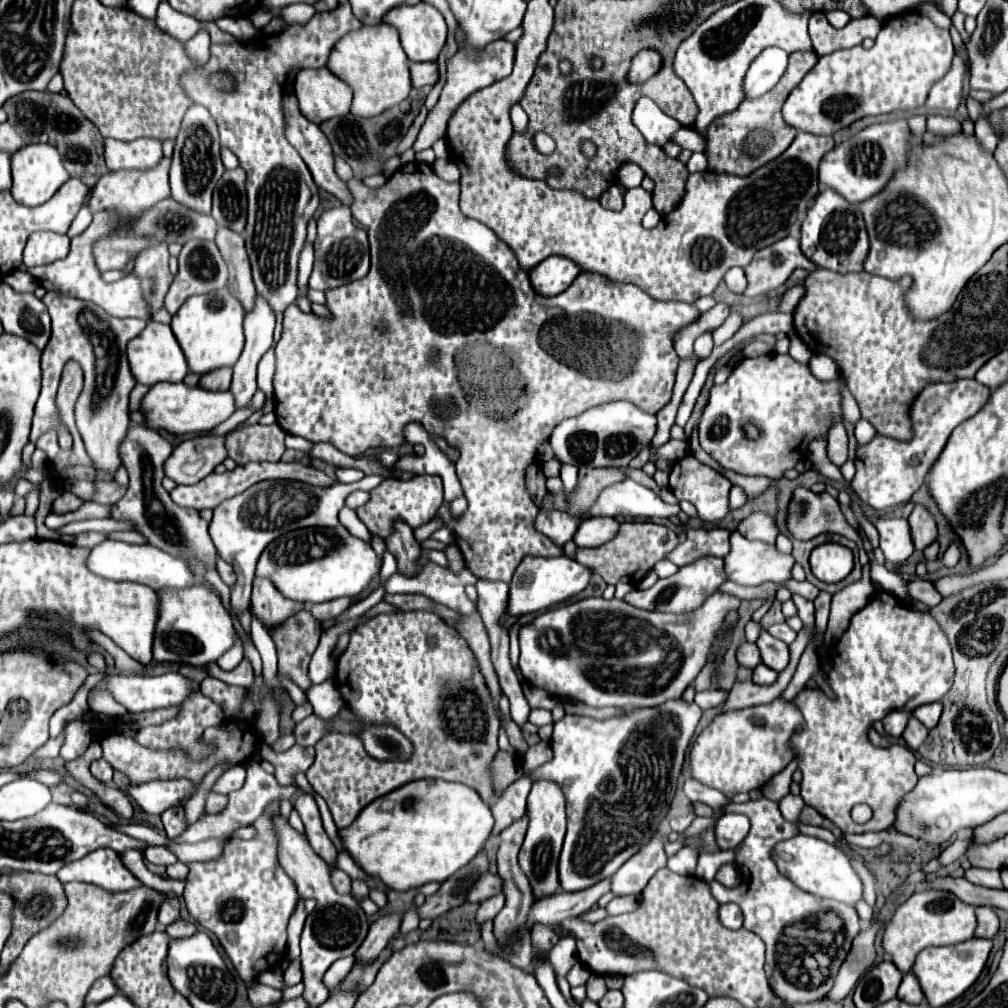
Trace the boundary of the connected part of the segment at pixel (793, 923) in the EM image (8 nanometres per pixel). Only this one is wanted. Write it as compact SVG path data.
M767 798L750 800L747 804L731 801L723 811L741 812L749 816L751 830L739 846L735 860L737 868L741 870L743 884L739 884L737 888L723 886L723 890L711 888L711 893L721 904L739 904L745 916L743 926L759 934L767 944L765 974L777 998L781 998L789 1006L821 1000L825 992L829 992L829 988L833 986L833 976L837 974L841 960L845 960L853 936L857 936L857 932L861 930L855 908L837 900L811 896L809 892L803 892L801 888L793 886L785 876L777 872L777 866L771 860L773 846L781 840L799 834L797 824L787 822L781 816L777 802L771 802Z

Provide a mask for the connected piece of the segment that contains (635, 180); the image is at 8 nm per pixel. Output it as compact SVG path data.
M623 164L619 168L619 184L623 184L627 189L641 186L643 176L645 174L641 172L641 168L637 168L637 164Z

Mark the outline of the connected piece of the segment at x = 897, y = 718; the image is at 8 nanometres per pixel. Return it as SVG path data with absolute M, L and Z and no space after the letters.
M893 710L889 712L885 718L883 718L883 728L889 736L901 736L905 726L907 726L907 720L909 720L909 712L905 710Z

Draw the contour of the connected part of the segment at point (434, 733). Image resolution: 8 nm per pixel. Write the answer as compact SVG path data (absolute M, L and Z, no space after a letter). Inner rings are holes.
M433 612L377 614L351 632L349 646L335 666L343 700L365 722L395 724L409 736L415 752L407 762L375 760L351 734L325 736L315 744L317 756L307 780L325 798L339 830L347 828L369 802L417 778L461 782L477 790L483 802L493 800L491 762L499 752L499 720L479 668L475 684L475 666L465 640L445 632L445 622ZM453 704L461 708L451 712Z

